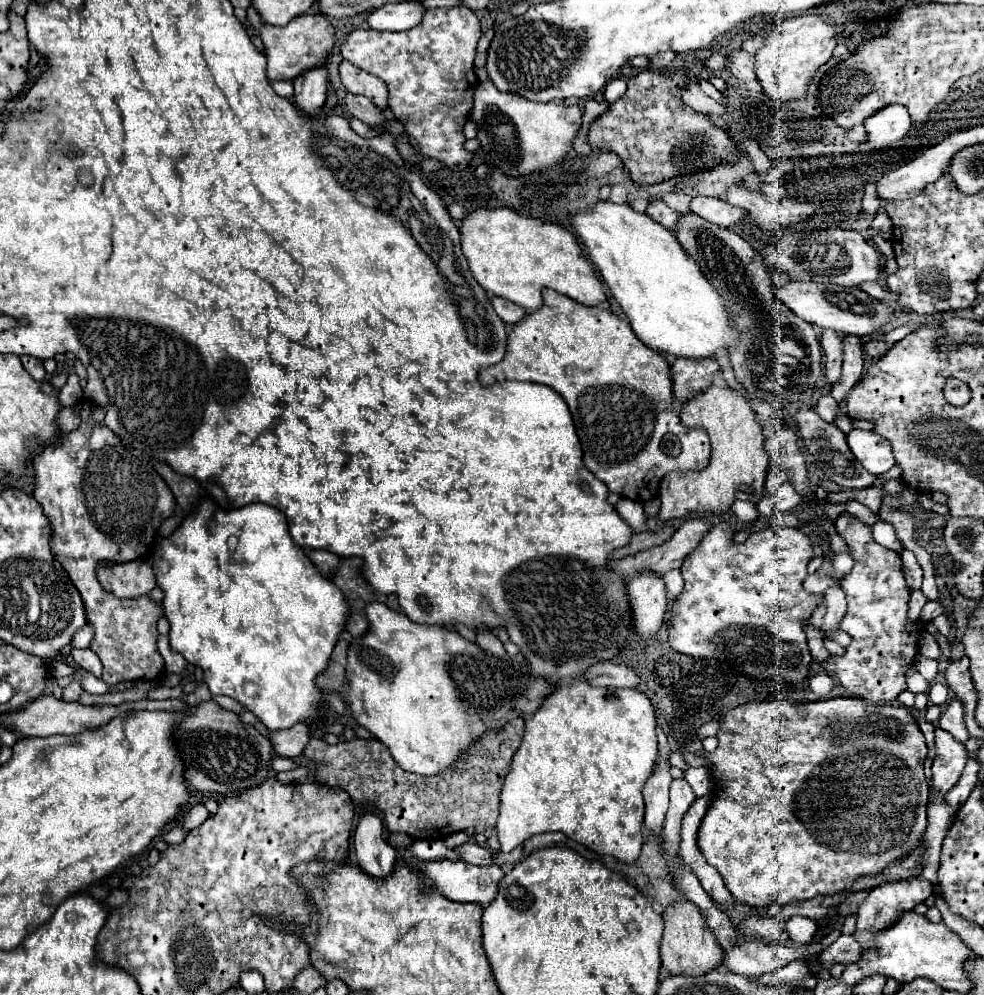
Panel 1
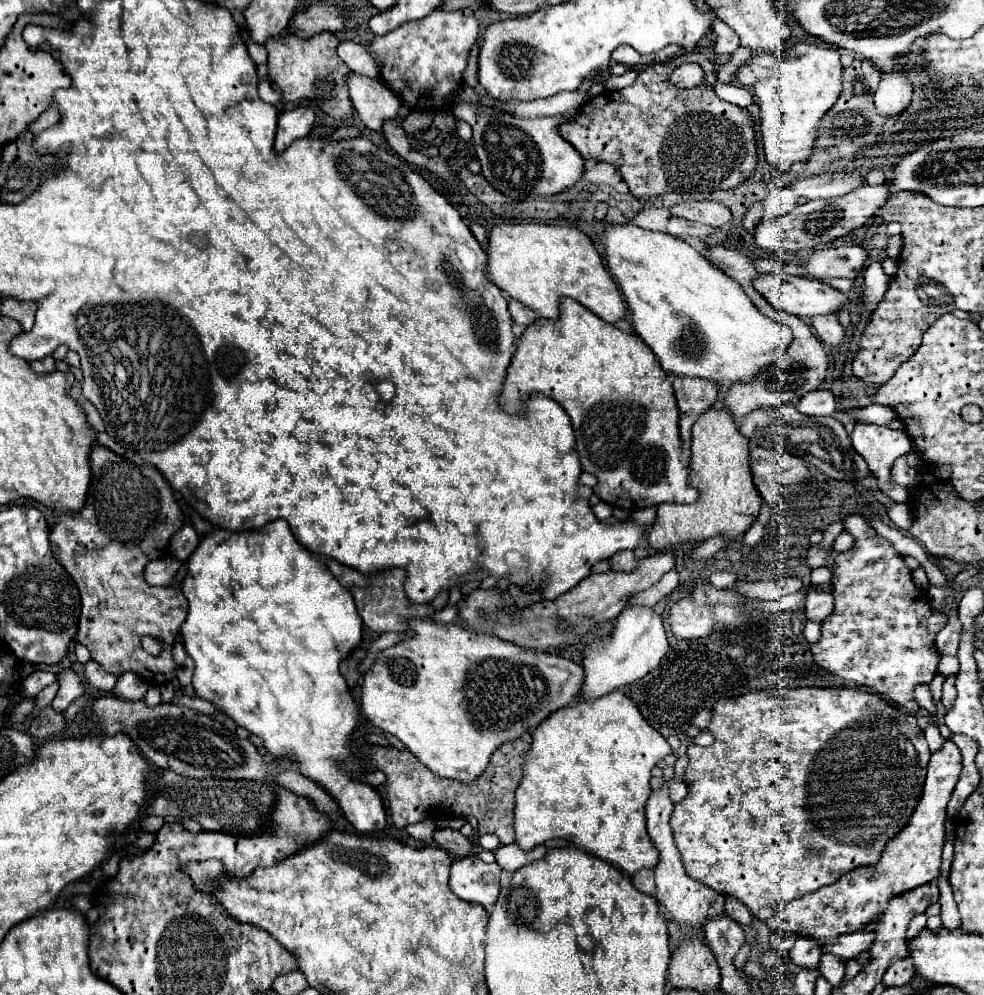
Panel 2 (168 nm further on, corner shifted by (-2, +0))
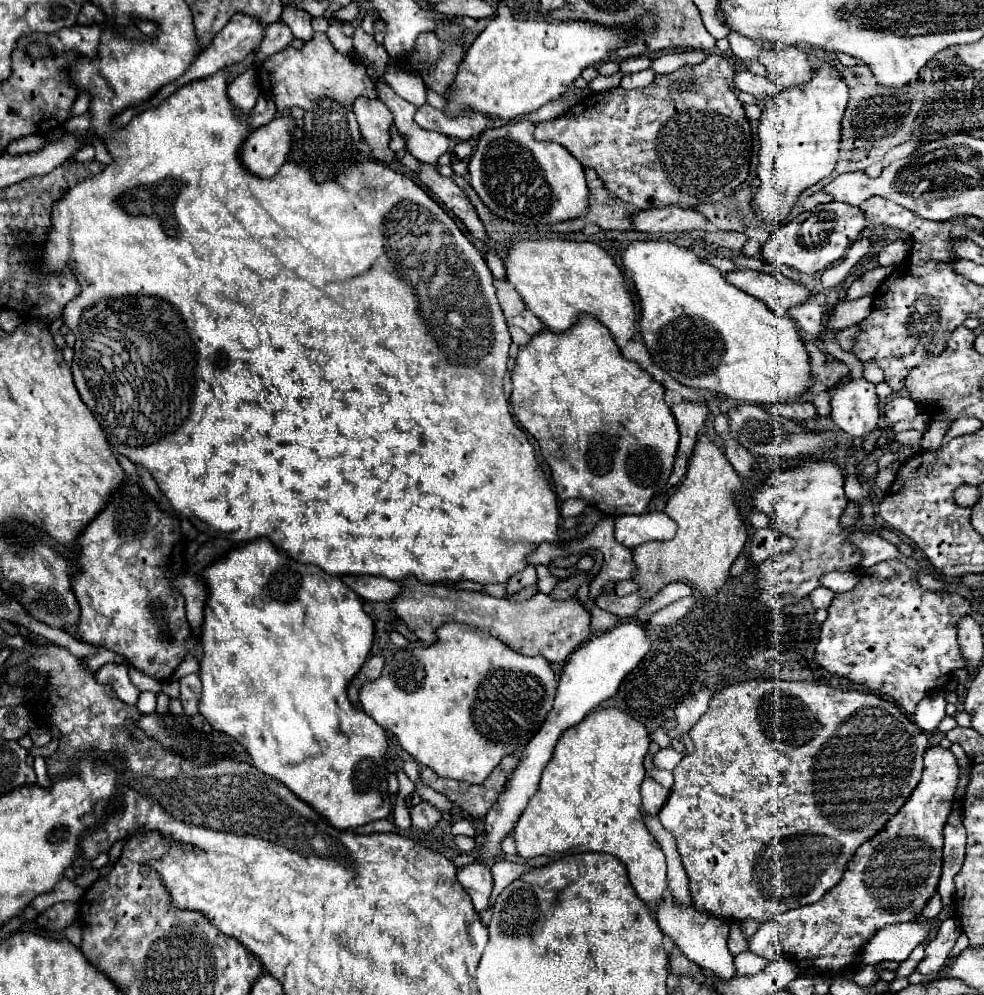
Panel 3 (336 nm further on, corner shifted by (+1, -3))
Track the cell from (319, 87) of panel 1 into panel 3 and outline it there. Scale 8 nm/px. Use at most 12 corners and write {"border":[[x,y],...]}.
{"border":[[278,114],[248,134],[240,164],[274,176],[290,152],[294,118]]}

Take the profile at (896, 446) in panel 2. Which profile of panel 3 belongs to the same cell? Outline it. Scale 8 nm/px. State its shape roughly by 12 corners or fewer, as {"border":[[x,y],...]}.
{"border":[[874,384],[832,386],[832,422],[854,438],[880,417]]}

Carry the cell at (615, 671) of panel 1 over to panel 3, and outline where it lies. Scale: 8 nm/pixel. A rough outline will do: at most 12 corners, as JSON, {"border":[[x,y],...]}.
{"border":[[468,624],[386,662],[362,710],[438,776],[520,754],[558,678]]}

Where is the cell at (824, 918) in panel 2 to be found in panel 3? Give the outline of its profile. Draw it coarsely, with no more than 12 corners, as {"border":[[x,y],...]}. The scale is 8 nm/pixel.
{"border":[[958,764],[918,786],[820,902],[778,918],[778,955],[838,978],[942,874]]}

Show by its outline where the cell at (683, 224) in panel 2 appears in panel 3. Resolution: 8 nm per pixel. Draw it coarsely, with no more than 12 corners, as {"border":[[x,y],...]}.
{"border":[[712,232],[704,240],[730,250],[742,250],[744,232]]}

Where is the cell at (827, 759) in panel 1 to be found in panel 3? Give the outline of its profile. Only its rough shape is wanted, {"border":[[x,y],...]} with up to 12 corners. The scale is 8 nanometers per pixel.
{"border":[[746,680],[658,818],[696,910],[836,886],[922,776],[890,700]]}

